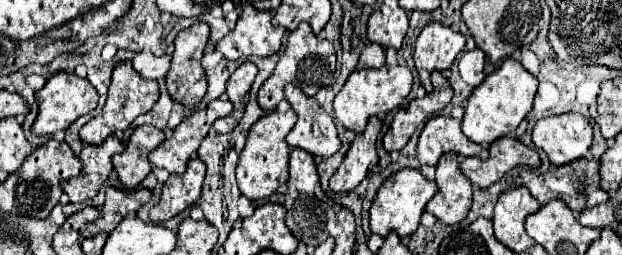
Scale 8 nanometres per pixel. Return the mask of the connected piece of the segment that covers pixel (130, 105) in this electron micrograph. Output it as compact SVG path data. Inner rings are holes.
M121 61L115 65L113 69L113 77L111 77L111 85L109 85L109 97L107 97L107 103L103 105L103 111L93 117L91 121L87 121L81 131L79 131L79 137L83 143L103 143L109 135L113 135L117 129L125 131L135 117L151 111L151 107L157 103L159 99L159 85L157 81L147 81L143 79L133 67L131 67L131 61Z

